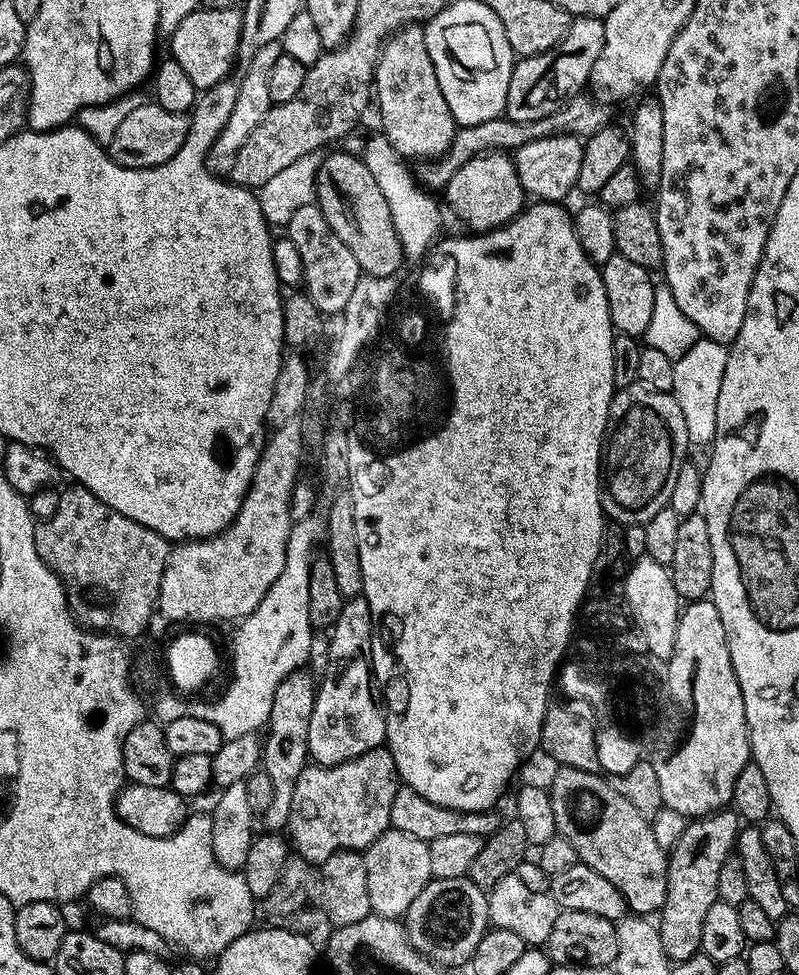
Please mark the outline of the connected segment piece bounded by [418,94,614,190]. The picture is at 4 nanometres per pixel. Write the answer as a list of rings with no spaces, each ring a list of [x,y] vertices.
[[[581,94],[565,99],[556,112],[546,118],[538,118],[530,122],[518,122],[517,120],[509,120],[507,115],[502,115],[490,122],[478,122],[478,126],[457,127],[456,136],[447,152],[437,159],[419,165],[419,183],[429,190],[443,190],[450,182],[450,178],[454,178],[458,169],[466,166],[466,162],[470,162],[470,158],[480,156],[484,152],[512,154],[515,153],[517,148],[526,146],[526,142],[538,142],[538,138],[550,138],[551,136],[587,138],[592,136],[599,128],[604,128],[607,124],[613,123],[614,117],[607,107],[611,108],[603,99],[592,94]]]

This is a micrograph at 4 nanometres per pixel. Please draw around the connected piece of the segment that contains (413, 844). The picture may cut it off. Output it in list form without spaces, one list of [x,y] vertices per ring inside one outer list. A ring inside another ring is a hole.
[[[389,827],[371,846],[363,849],[366,887],[370,890],[370,906],[375,915],[391,920],[403,918],[410,910],[410,902],[414,902],[414,898],[418,898],[418,894],[426,890],[426,886],[434,878],[428,846],[429,841]]]

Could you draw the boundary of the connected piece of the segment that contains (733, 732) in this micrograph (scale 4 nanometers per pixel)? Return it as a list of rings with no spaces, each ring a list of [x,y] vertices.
[[[710,598],[694,600],[681,607],[678,634],[674,637],[674,654],[670,654],[666,662],[666,671],[672,676],[672,692],[676,692],[676,700],[680,700],[680,692],[684,692],[684,696],[692,692],[692,700],[696,700],[696,732],[692,732],[692,744],[688,744],[688,748],[684,748],[680,756],[672,756],[668,764],[660,764],[660,768],[654,768],[658,773],[658,787],[662,789],[662,802],[664,807],[678,810],[678,814],[685,818],[710,816],[731,805],[734,782],[738,782],[742,766],[746,766],[752,760],[752,743],[748,737],[746,710],[742,702],[742,690],[738,686],[738,678],[730,662],[726,626],[722,626],[718,606],[714,606]]]

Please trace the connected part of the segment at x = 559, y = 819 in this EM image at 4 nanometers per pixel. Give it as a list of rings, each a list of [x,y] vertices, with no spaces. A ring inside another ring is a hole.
[[[563,766],[555,769],[556,777],[550,783],[552,805],[554,806],[554,822],[559,835],[564,836],[578,850],[580,863],[598,870],[602,878],[614,882],[628,903],[629,909],[636,914],[656,914],[666,902],[666,882],[668,881],[669,853],[658,846],[654,839],[654,830],[649,817],[638,814],[626,798],[622,798],[619,787],[608,780],[603,780],[600,772],[574,770]]]

